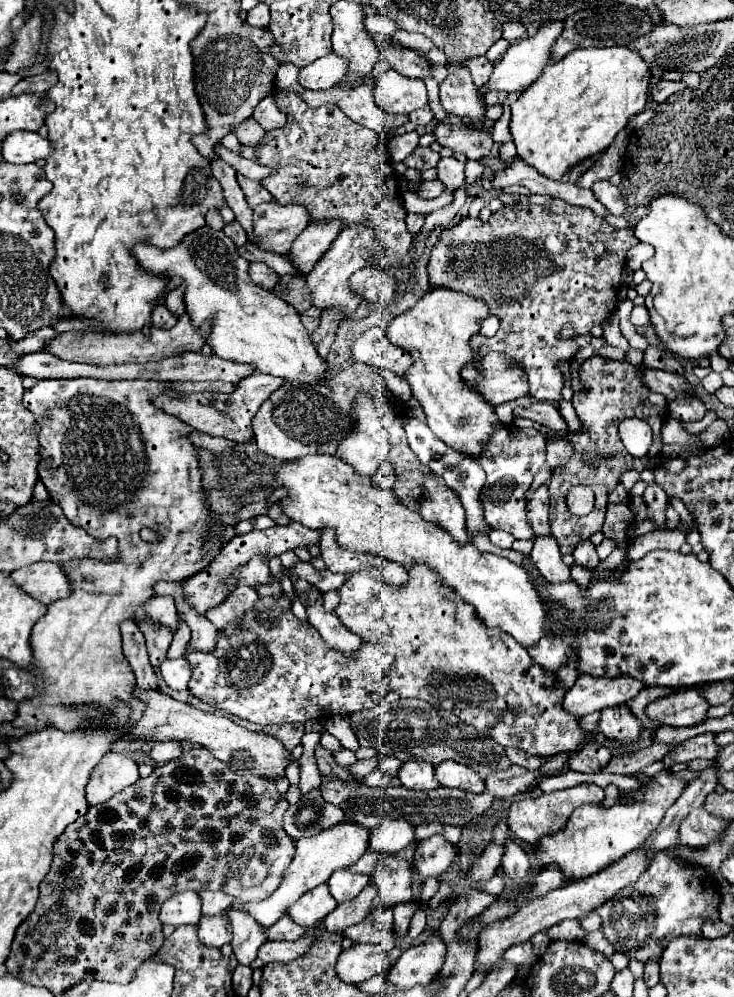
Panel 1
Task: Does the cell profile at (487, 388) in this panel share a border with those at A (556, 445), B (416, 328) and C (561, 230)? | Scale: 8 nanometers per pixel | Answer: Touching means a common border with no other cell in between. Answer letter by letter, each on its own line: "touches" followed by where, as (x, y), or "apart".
A: apart
B: touches (472, 388)
C: touches (511, 362)

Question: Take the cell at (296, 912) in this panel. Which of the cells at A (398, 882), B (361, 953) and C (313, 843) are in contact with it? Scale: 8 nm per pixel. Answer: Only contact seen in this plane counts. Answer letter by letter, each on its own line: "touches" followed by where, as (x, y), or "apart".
A: apart
B: apart
C: touches (303, 894)

